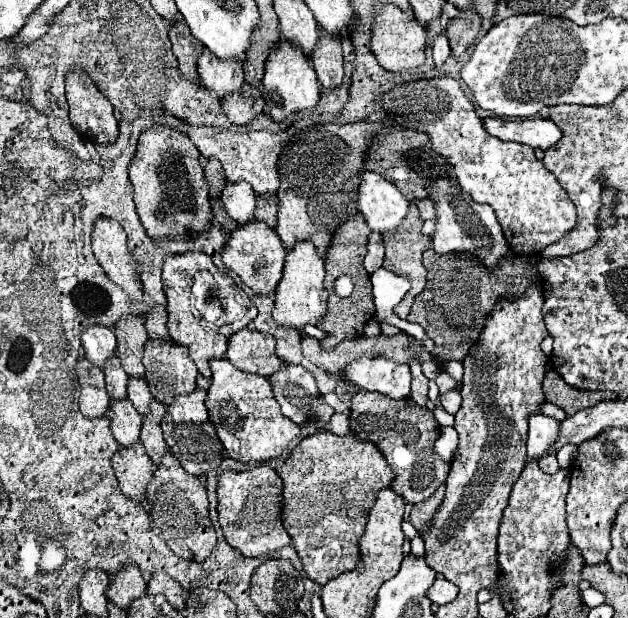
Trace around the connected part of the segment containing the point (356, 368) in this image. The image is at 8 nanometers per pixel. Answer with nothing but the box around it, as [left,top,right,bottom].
[343,356,411,400]

